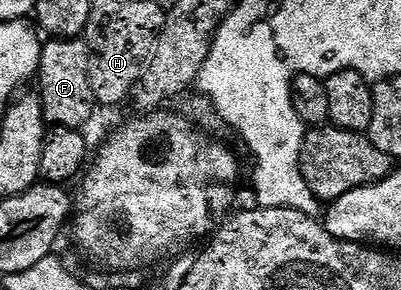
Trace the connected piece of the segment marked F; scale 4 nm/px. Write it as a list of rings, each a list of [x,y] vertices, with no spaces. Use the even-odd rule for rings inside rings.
[[[52,38],[41,47],[38,95],[44,107],[44,118],[49,125],[58,128],[85,127],[84,123],[98,108],[88,73],[88,43],[83,38],[62,40]]]

